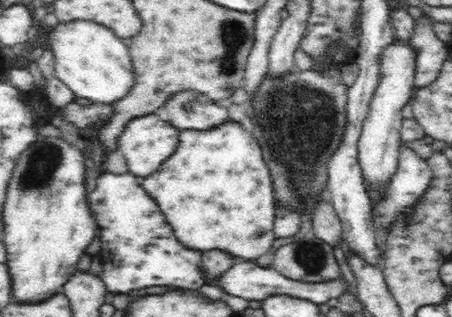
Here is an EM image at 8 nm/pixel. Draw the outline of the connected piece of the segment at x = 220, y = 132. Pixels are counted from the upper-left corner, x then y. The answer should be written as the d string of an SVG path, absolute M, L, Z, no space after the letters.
M229 119L226 123L208 130L180 130L177 150L161 163L161 166L142 181L150 197L160 205L164 218L178 235L178 239L194 249L224 249L231 257L246 257L260 262L262 255L270 249L276 239L274 221L276 206L273 179L263 160L263 154L256 139L238 121Z

